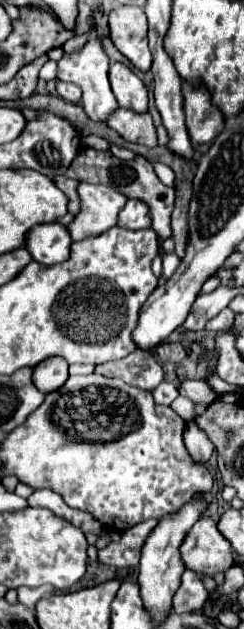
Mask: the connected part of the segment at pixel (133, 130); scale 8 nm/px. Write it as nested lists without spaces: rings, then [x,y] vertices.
[[[119,107],[107,117],[107,125],[129,143],[151,145],[151,147],[157,145],[155,125],[149,113],[135,113],[131,109]]]

